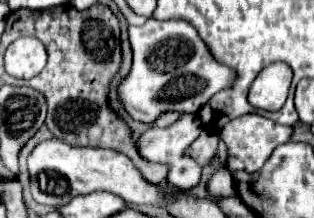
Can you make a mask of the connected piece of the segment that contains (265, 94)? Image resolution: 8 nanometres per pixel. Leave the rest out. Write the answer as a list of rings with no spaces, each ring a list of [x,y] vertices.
[[[274,62],[266,66],[250,86],[248,102],[260,110],[280,110],[286,102],[288,88],[292,80],[292,68],[284,62]]]

